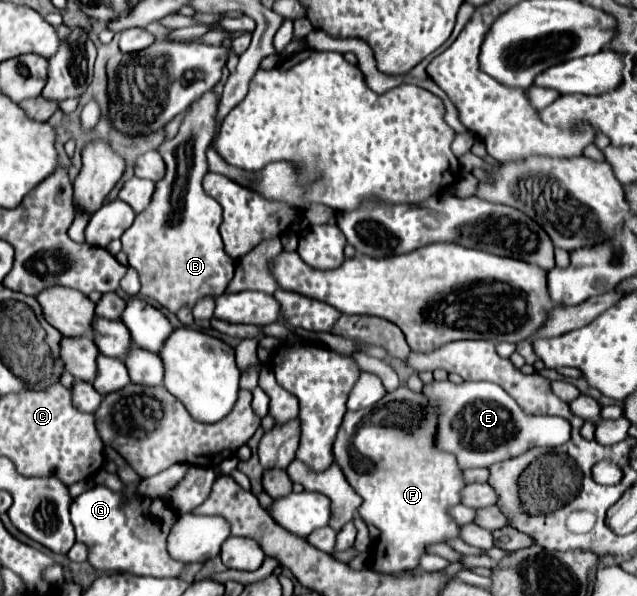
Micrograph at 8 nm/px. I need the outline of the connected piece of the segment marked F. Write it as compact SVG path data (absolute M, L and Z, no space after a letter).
M406 386L400 388L402 396L386 394L374 408L346 412L332 448L334 458L342 466L342 472L346 474L350 486L364 498L364 504L358 508L360 516L366 524L374 524L380 530L380 538L372 547L372 568L390 574L418 568L420 558L426 554L428 546L442 544L460 536L460 526L450 516L450 508L462 502L462 490L466 486L456 456L442 452L436 446L436 406L424 392L414 392Z

